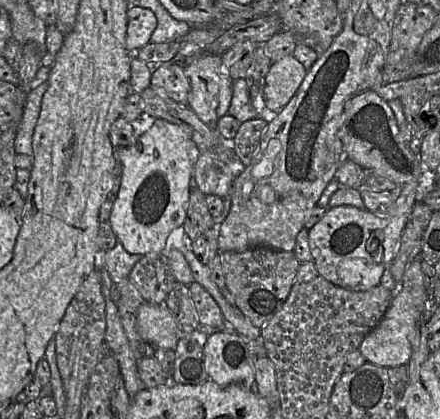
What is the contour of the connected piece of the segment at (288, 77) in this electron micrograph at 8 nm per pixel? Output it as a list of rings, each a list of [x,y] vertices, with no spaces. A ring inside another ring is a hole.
[[[292,55],[271,64],[261,88],[264,105],[273,114],[279,114],[295,95],[307,70]]]

